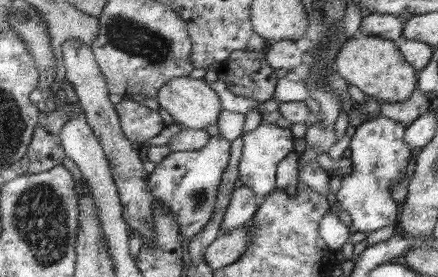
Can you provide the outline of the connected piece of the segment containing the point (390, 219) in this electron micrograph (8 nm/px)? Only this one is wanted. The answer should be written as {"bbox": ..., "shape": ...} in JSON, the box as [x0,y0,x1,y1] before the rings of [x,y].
{"bbox":[334,114,415,232],"shape":[[[382,114],[355,128],[350,142],[351,172],[343,176],[340,189],[334,194],[339,208],[352,220],[352,227],[359,232],[375,232],[395,225],[399,218],[397,202],[391,196],[391,186],[407,179],[405,170],[415,156],[405,141],[407,126]]]}

